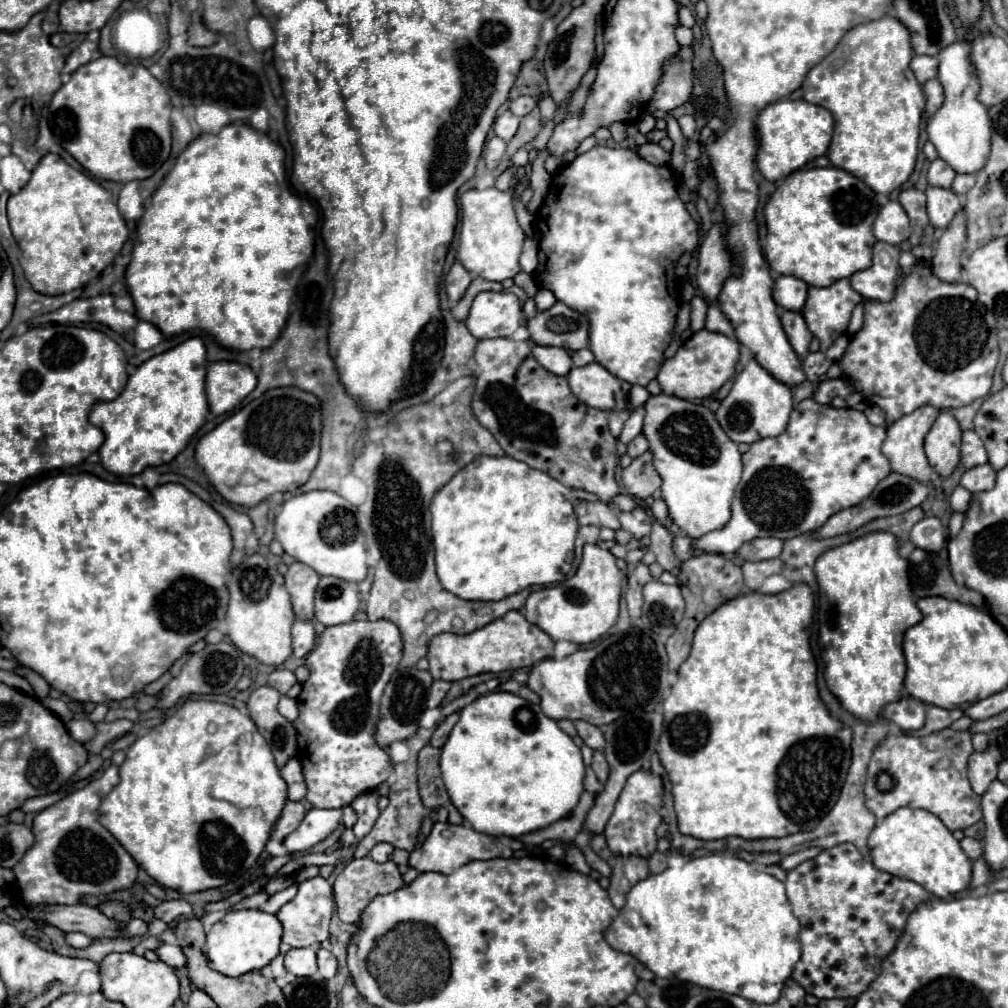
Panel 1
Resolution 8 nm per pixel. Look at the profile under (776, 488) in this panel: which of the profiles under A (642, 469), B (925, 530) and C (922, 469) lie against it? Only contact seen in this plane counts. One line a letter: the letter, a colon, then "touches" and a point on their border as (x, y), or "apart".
A: apart
B: apart
C: touches (883, 453)

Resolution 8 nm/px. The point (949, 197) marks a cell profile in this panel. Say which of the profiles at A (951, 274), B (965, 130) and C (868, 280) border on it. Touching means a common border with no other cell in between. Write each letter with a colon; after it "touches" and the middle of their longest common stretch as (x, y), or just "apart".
A: touches (952, 219)
B: apart
C: apart

